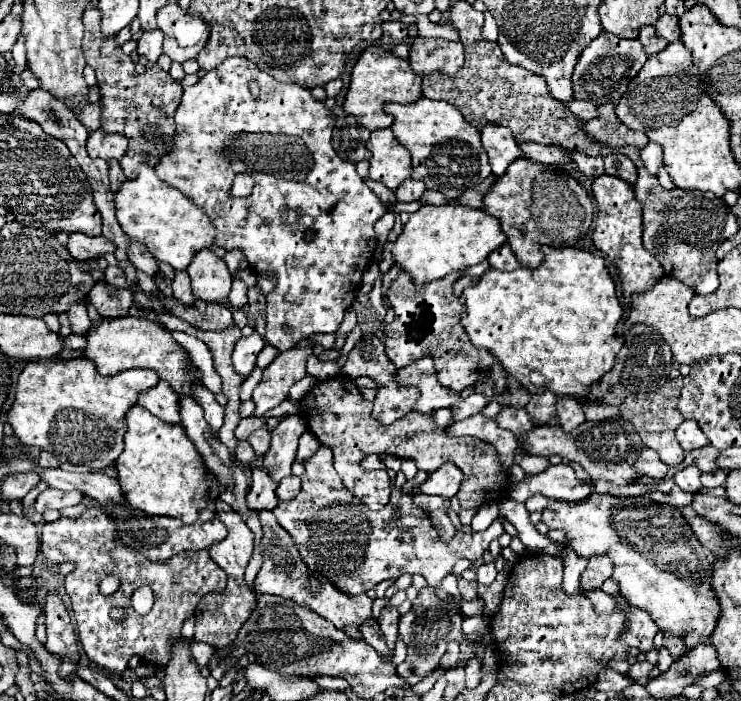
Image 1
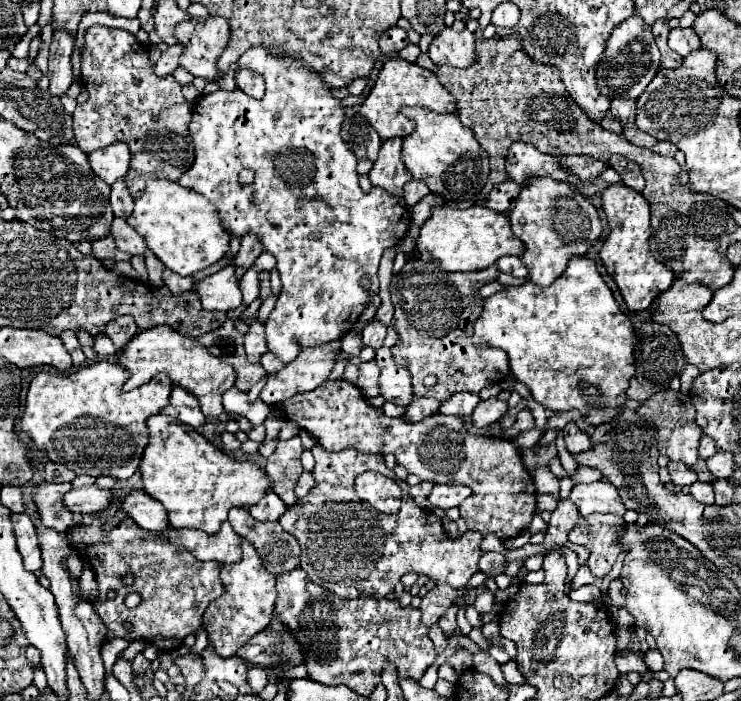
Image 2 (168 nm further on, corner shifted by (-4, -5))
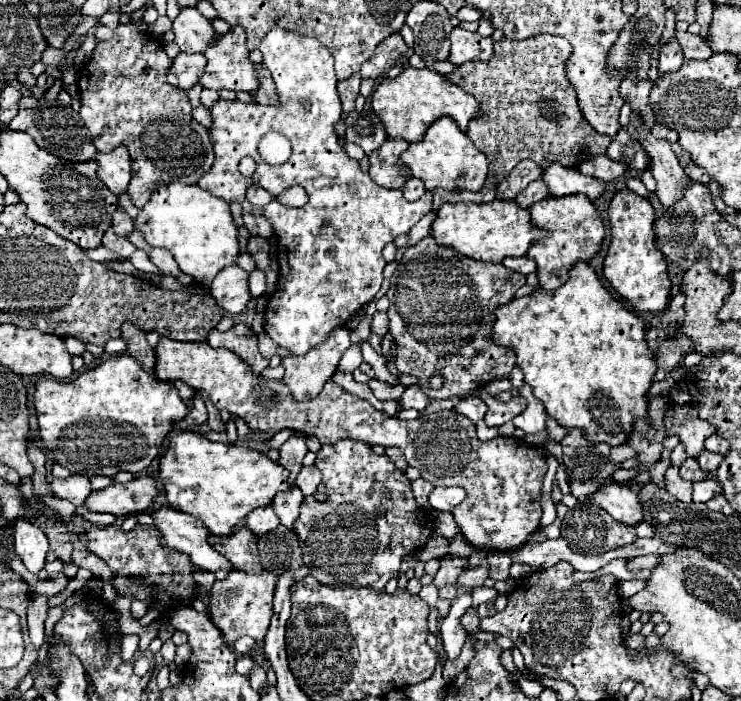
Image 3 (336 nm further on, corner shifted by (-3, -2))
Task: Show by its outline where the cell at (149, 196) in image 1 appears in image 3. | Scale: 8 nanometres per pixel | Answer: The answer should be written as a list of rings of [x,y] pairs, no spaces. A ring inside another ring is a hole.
[[[158,185],[152,191],[150,201],[140,209],[134,225],[148,245],[168,249],[174,255],[180,271],[192,275],[204,285],[210,285],[216,273],[232,265],[238,255],[238,231],[230,215],[230,205],[206,193],[198,185]]]

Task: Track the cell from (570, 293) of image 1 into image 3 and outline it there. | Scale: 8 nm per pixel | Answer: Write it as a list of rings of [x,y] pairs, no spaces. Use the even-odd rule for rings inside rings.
[[[578,261],[570,271],[568,271],[568,279],[566,283],[556,289],[556,291],[544,291],[544,289],[536,289],[532,295],[526,295],[526,297],[518,297],[518,299],[512,299],[510,303],[506,305],[500,305],[496,309],[496,321],[494,321],[494,327],[492,327],[492,339],[494,343],[498,345],[504,345],[504,347],[510,347],[510,349],[516,349],[516,365],[522,369],[524,373],[524,383],[528,383],[532,387],[532,393],[544,403],[544,409],[548,413],[548,417],[556,419],[560,425],[564,427],[578,427],[586,433],[586,437],[590,441],[602,441],[602,443],[608,443],[612,447],[616,445],[622,445],[624,443],[624,437],[632,431],[632,421],[636,417],[646,417],[646,395],[648,395],[648,389],[652,385],[652,377],[654,377],[654,359],[650,357],[650,349],[644,341],[644,333],[646,333],[646,325],[640,317],[636,317],[634,313],[630,313],[628,309],[624,309],[606,289],[604,285],[600,283],[600,279],[596,277],[594,269],[590,263],[586,261]]]

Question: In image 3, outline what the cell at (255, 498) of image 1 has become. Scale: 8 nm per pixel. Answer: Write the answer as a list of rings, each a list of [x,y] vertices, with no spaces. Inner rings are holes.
[[[264,505],[264,507],[260,507],[260,509],[254,509],[254,511],[246,517],[248,529],[254,531],[256,535],[262,535],[262,533],[272,531],[274,527],[278,527],[278,523],[280,523],[280,521],[278,521],[272,505]]]

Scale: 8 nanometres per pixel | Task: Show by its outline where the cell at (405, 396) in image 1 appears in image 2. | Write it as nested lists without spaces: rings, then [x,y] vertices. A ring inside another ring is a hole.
[[[415,398],[415,400],[405,408],[405,410],[407,410],[405,420],[409,420],[409,422],[419,422],[419,420],[435,414],[435,412],[439,410],[439,404],[441,404],[441,402],[435,400],[435,398]]]

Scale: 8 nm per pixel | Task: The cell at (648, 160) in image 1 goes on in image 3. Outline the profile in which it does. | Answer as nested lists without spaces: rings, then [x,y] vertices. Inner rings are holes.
[[[658,123],[652,127],[652,131],[650,131],[656,139],[668,139],[670,143],[674,143],[676,139],[678,139],[678,133],[674,133],[672,129],[666,129],[666,127],[660,127]]]

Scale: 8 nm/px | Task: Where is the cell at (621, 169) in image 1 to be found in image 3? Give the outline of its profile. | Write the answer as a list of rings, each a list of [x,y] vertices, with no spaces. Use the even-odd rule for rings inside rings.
[[[620,129],[616,133],[616,137],[612,139],[606,155],[610,159],[616,159],[616,161],[622,161],[628,169],[628,173],[640,173],[642,169],[648,167],[648,157],[646,157],[646,151],[638,145],[638,141],[630,139],[626,129]]]

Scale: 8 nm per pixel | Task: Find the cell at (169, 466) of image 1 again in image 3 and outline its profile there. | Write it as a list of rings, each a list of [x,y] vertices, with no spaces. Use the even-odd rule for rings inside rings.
[[[182,431],[172,435],[172,441],[164,445],[162,455],[160,455],[160,465],[158,465],[158,479],[164,485],[164,493],[168,503],[182,513],[188,513],[202,521],[206,529],[210,529],[212,535],[226,535],[234,531],[236,525],[256,507],[272,503],[274,495],[280,491],[288,489],[288,471],[278,465],[276,461],[268,459],[264,453],[248,447],[238,447],[238,445],[224,445],[224,443],[214,443],[208,441],[204,435],[194,433],[194,431]]]

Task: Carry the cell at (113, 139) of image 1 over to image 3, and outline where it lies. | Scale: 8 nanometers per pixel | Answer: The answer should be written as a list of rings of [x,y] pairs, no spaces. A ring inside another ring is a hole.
[[[124,145],[116,147],[112,153],[96,153],[98,177],[112,193],[122,193],[130,181],[130,157]]]

